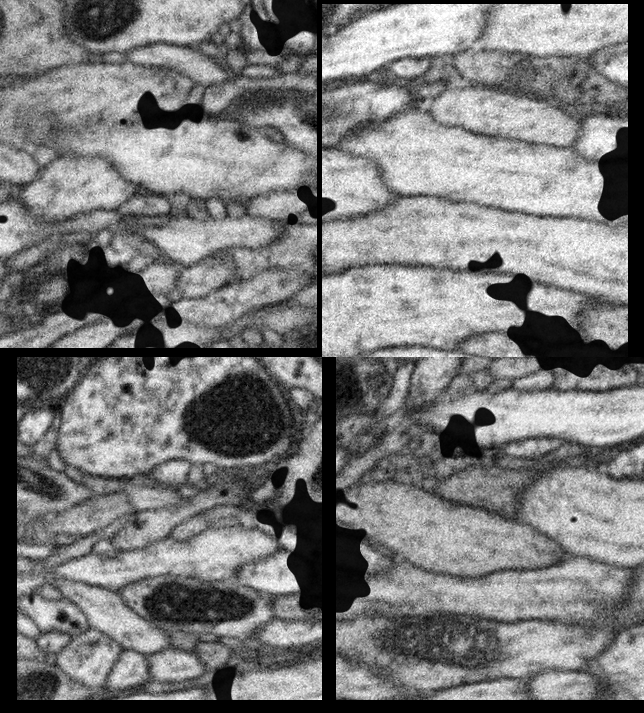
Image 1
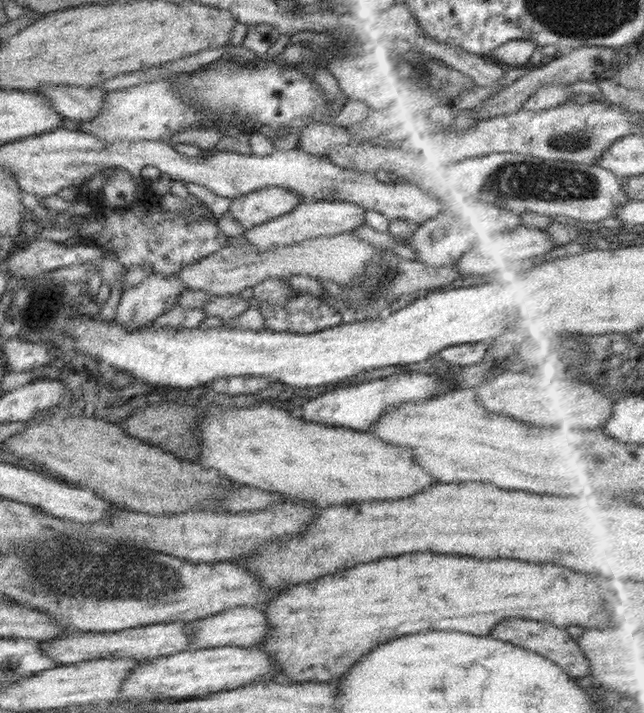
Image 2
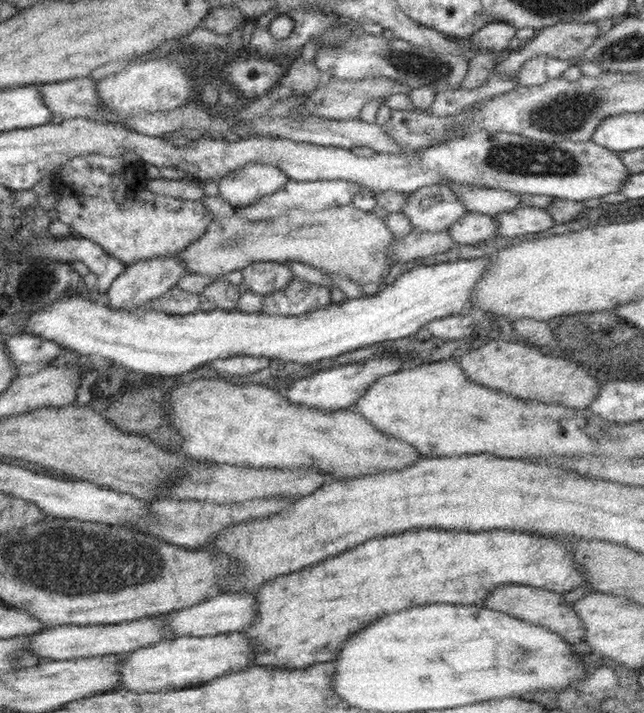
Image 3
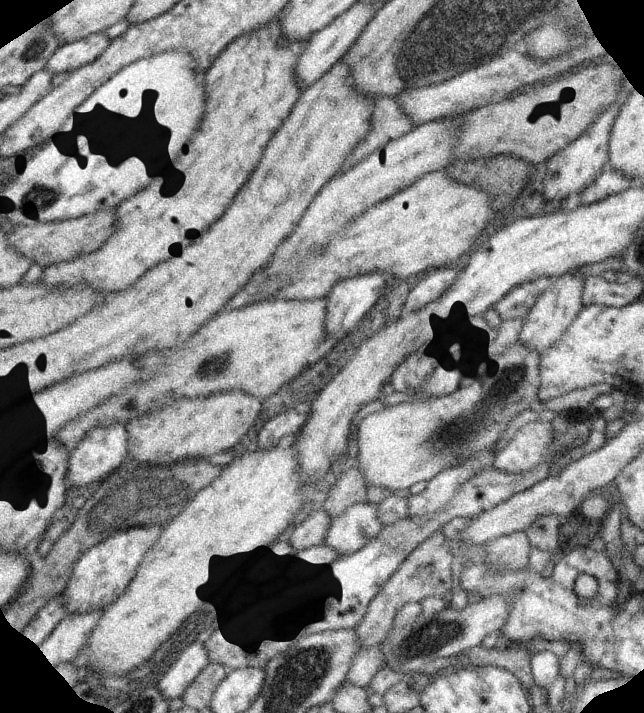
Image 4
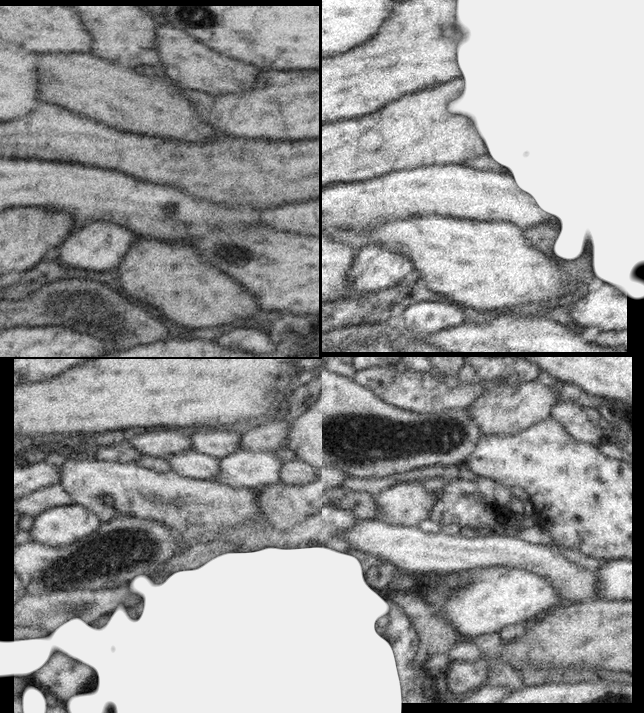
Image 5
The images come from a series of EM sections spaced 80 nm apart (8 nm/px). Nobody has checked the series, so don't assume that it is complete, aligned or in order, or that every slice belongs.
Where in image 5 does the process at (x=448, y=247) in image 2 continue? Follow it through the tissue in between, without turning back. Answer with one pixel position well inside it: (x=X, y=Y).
(x=253, y=469)

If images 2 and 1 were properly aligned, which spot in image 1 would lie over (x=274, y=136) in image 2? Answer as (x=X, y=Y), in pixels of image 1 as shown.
(x=227, y=198)

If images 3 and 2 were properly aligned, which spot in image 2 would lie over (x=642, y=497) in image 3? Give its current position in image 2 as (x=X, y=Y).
(x=637, y=522)

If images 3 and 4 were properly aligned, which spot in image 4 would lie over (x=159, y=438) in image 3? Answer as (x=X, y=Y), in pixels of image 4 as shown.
(x=460, y=176)

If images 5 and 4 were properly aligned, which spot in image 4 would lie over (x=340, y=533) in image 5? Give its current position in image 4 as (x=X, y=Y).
(x=487, y=529)

